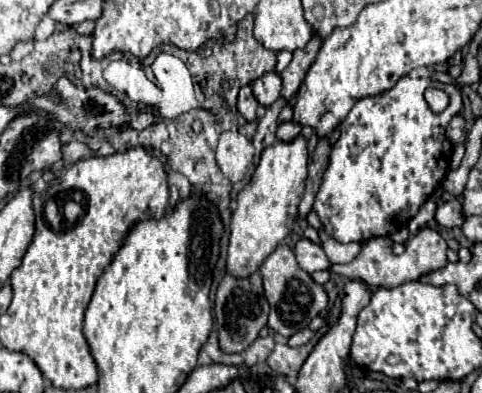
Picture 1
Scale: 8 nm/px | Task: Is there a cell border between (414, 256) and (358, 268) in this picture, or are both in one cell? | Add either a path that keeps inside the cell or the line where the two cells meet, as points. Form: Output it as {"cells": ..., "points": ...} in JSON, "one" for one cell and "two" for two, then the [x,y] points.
{"cells":"one","points":[[376,279]]}

